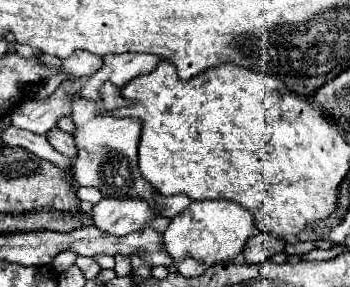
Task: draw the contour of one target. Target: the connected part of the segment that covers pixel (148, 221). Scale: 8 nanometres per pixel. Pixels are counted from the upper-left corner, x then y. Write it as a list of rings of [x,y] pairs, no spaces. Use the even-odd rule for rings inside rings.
[[[103,198],[93,206],[91,216],[97,228],[115,236],[131,234],[143,228],[163,232],[169,224],[169,218],[157,218],[143,198]]]

